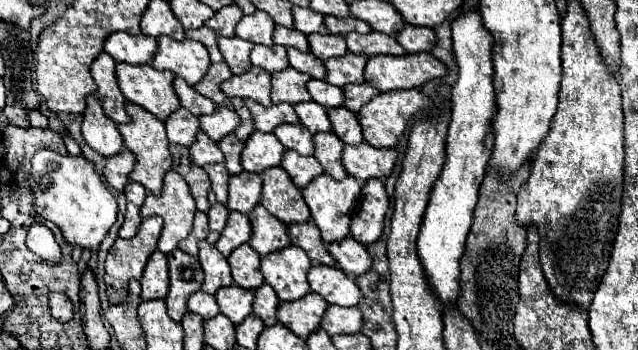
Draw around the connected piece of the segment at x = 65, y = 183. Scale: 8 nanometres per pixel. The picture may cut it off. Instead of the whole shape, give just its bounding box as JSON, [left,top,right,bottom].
[30,149,118,251]

